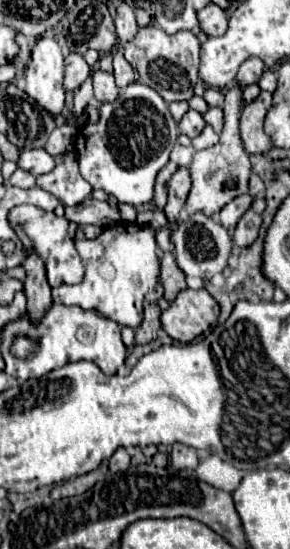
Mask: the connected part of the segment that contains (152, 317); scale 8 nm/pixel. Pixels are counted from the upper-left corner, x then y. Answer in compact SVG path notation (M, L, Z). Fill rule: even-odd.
M157 303L146 305L144 308L143 322L139 328L135 328L135 342L147 344L157 336L157 330L161 326L161 310Z

